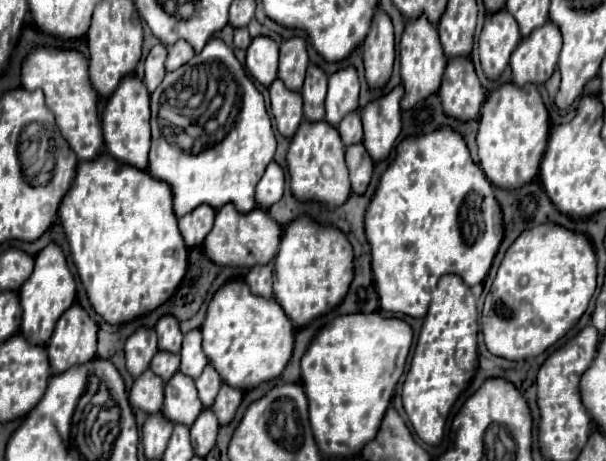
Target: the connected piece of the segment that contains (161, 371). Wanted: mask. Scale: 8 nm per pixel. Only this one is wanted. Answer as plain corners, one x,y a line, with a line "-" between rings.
157,351
151,361
151,367
153,367
153,371
157,371
157,375
161,375
165,381
169,381
169,377
179,369
179,355
169,353
169,351

